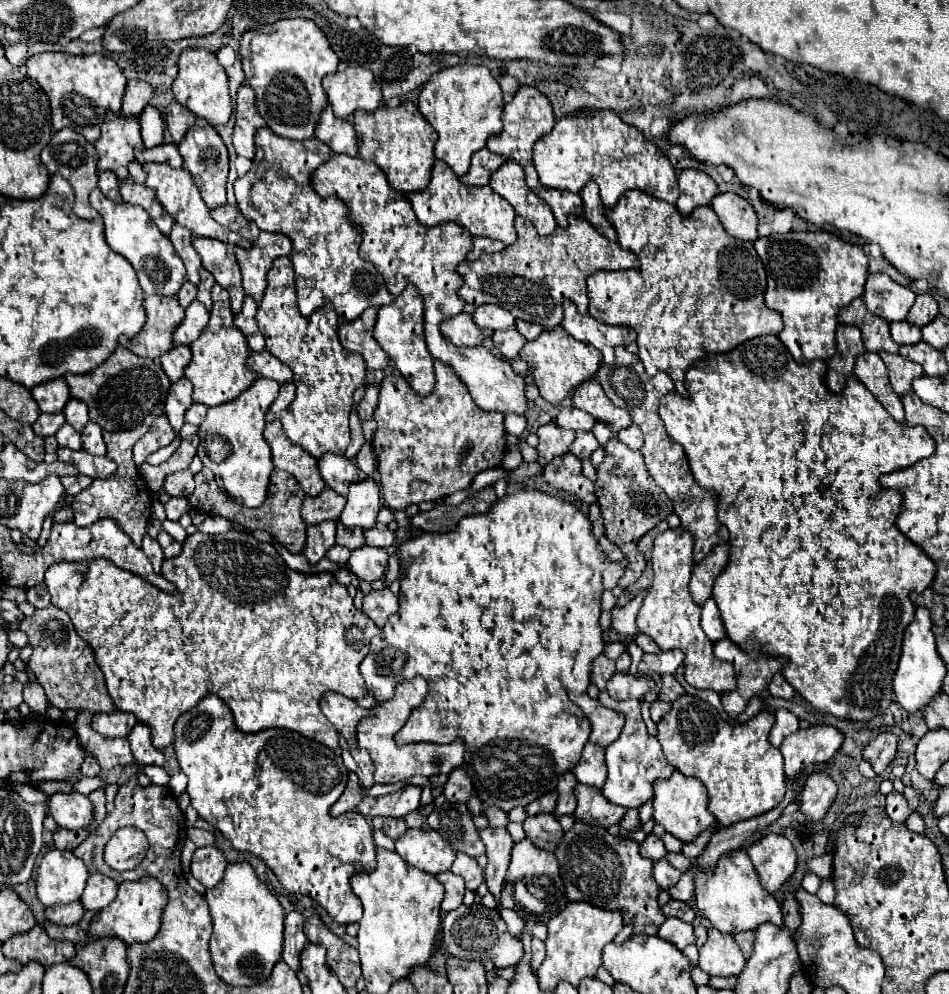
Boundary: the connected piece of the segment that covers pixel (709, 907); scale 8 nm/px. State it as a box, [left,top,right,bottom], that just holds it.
[691,848,783,932]

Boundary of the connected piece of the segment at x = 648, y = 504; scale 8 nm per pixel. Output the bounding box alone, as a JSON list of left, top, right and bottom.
[595,438,673,590]

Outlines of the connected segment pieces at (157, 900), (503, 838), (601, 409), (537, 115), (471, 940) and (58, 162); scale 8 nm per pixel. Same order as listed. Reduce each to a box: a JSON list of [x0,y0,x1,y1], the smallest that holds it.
[[89,876,167,944],[479,826,513,900],[573,378,633,432],[487,86,555,190],[439,902,525,968],[41,128,97,220]]

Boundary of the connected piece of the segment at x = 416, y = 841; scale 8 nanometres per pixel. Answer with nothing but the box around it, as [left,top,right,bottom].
[395,828,455,874]

